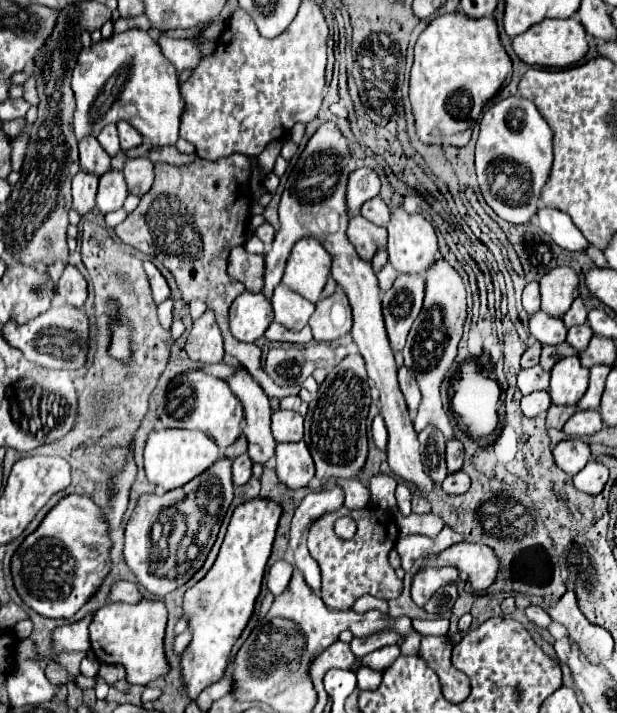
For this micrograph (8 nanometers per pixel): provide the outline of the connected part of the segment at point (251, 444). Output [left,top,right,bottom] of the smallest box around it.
[228,367,276,465]

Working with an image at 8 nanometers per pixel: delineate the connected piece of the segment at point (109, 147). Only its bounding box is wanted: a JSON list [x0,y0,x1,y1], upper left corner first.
[98,123,120,157]

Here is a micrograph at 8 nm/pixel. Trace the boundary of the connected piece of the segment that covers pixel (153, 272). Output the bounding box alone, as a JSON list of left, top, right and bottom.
[144,261,170,303]

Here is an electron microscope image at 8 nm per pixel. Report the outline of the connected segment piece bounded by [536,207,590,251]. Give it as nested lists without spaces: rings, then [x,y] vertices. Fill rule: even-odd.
[[[540,207],[536,221],[538,221],[538,227],[544,233],[548,233],[554,239],[554,243],[558,243],[566,251],[586,251],[590,245],[582,235],[582,231],[572,223],[570,215],[558,209]]]

